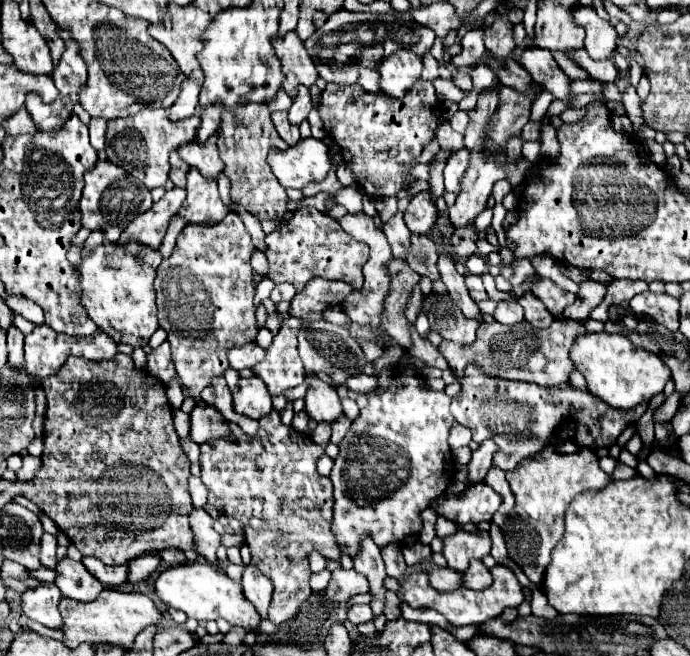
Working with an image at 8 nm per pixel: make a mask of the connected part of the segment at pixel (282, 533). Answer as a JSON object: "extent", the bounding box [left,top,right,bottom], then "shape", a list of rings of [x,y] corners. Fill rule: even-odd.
{"extent":[200,410,340,624],"shape":[[[272,410],[272,414],[266,414],[260,418],[258,436],[248,436],[238,424],[228,422],[228,428],[234,438],[216,438],[212,442],[204,442],[200,446],[200,466],[202,466],[202,482],[208,490],[216,494],[216,498],[224,500],[224,516],[236,518],[240,524],[244,524],[244,538],[252,552],[252,564],[258,566],[274,584],[274,594],[268,610],[268,620],[274,624],[282,624],[290,620],[300,604],[308,600],[312,594],[310,590],[310,568],[308,568],[308,554],[312,550],[318,550],[326,558],[340,560],[340,548],[336,546],[336,538],[332,538],[332,482],[330,478],[324,478],[316,472],[316,460],[322,456],[322,448],[302,432],[296,432],[292,426],[284,426],[280,422],[280,412]],[[250,518],[262,518],[266,520],[266,526],[254,530],[250,528]]]}

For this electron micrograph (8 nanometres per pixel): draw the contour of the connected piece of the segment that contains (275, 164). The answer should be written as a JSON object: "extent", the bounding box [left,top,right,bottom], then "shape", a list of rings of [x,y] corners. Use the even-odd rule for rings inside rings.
{"extent":[268,138,332,188],"shape":[[[302,138],[288,150],[272,150],[268,154],[268,164],[284,188],[304,188],[310,182],[320,182],[326,178],[332,162],[328,158],[328,146],[318,138]]]}

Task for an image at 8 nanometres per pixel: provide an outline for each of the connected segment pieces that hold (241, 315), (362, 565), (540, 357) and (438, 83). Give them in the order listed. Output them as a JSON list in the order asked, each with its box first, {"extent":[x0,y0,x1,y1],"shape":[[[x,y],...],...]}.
[{"extent":[156,212,256,398],"shape":[[[230,212],[212,228],[184,226],[174,252],[162,260],[156,276],[156,306],[160,326],[168,332],[172,344],[172,360],[176,374],[192,398],[208,386],[214,376],[222,376],[228,368],[228,350],[254,342],[256,308],[250,256],[254,244],[240,216]]]},{"extent":[352,538,386,616],"shape":[[[364,538],[362,546],[360,546],[360,554],[356,554],[356,558],[352,558],[354,562],[354,570],[364,574],[370,582],[370,590],[374,592],[374,600],[372,600],[373,616],[380,616],[384,610],[384,578],[386,578],[386,568],[384,568],[384,560],[380,556],[380,548],[372,542],[372,538]]]},{"extent":[438,322,586,386],"shape":[[[494,322],[480,324],[478,336],[472,344],[456,344],[444,340],[438,350],[448,360],[458,382],[464,378],[466,366],[472,364],[492,378],[534,382],[540,386],[560,386],[568,382],[568,376],[574,370],[570,360],[570,346],[578,334],[586,334],[586,328],[576,322],[552,322],[552,326],[546,330],[532,330],[528,322],[520,322],[520,326],[504,326]]]},{"extent":[434,78,464,102],"shape":[[[436,78],[434,80],[434,86],[436,86],[436,94],[440,100],[452,100],[452,102],[460,102],[464,98],[464,92],[460,88],[456,88],[452,82],[448,80],[442,80],[442,78]]]}]

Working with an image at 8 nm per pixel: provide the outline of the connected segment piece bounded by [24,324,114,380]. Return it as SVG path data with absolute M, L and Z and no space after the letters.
M38 324L24 340L24 356L26 356L26 370L30 374L36 374L42 380L50 374L56 374L68 356L84 356L90 360L112 358L114 356L114 340L108 334L104 334L102 330L92 336L68 336L68 334L60 334L52 328L48 328L46 324Z

